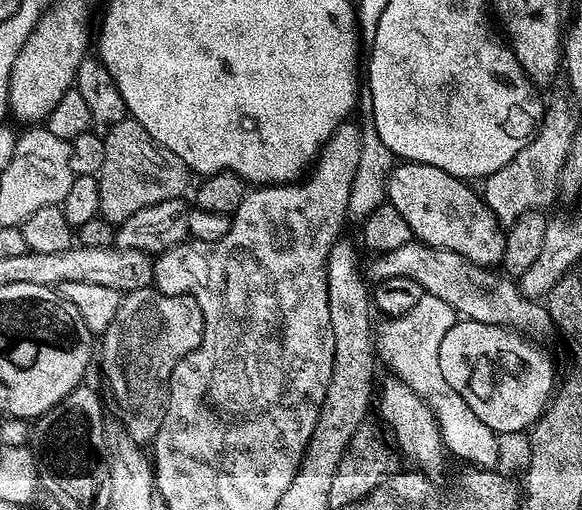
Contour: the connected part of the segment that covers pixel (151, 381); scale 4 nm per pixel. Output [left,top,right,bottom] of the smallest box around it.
[98,287,204,447]

